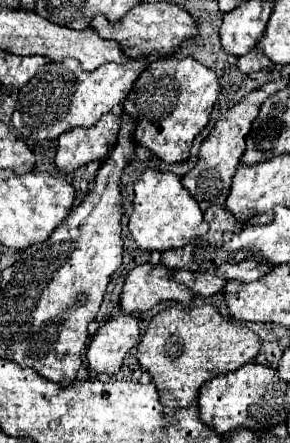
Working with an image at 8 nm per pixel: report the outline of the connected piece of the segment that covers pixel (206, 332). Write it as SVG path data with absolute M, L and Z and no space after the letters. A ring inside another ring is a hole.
M172 305L152 317L138 343L136 359L142 369L152 375L152 381L160 389L160 401L166 407L186 407L196 401L198 389L204 381L256 359L260 347L260 337L252 329L224 319L214 305L192 309Z

